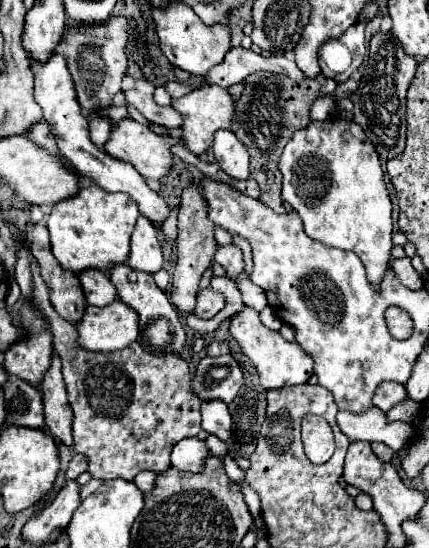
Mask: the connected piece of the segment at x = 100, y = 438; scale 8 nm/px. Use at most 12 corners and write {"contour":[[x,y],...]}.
{"contour":[[32,263],[96,479],[170,467],[200,433],[188,363],[80,349]]}

